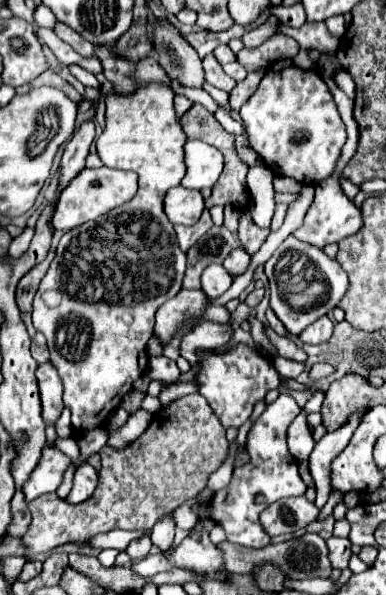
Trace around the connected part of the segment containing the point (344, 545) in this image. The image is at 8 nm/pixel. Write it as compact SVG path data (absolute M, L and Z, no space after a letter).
M331 537L325 543L329 547L329 561L331 561L333 569L347 569L347 563L349 563L349 557L351 557L351 541Z

